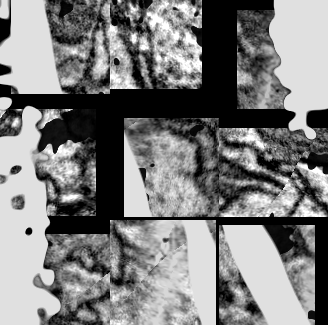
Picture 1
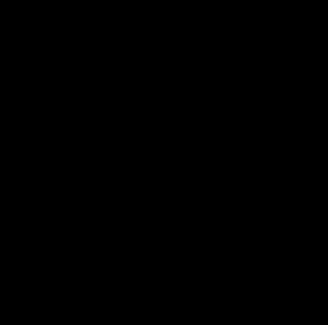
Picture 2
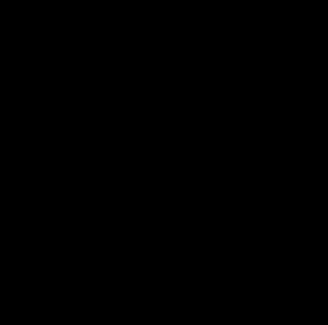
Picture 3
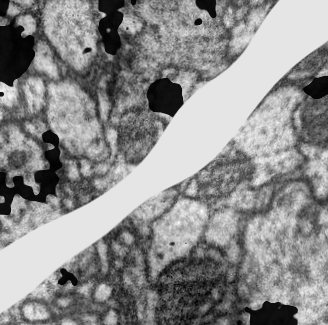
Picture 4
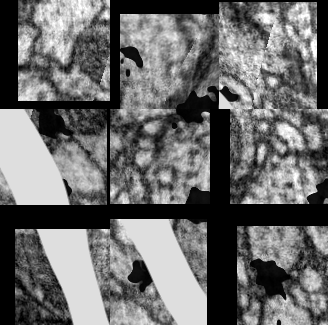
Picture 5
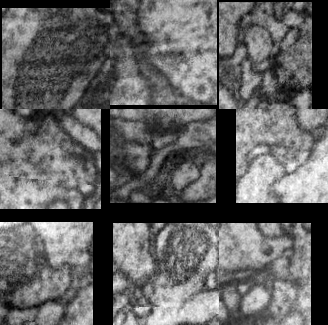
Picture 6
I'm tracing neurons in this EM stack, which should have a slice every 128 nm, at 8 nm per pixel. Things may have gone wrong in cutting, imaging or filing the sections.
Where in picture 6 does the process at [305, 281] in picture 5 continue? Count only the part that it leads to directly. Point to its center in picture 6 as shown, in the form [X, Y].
[185, 173]

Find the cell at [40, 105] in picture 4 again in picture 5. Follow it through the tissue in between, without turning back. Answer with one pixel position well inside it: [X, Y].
[317, 302]

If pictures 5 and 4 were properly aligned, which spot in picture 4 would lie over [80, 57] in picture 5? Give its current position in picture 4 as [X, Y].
[253, 164]

